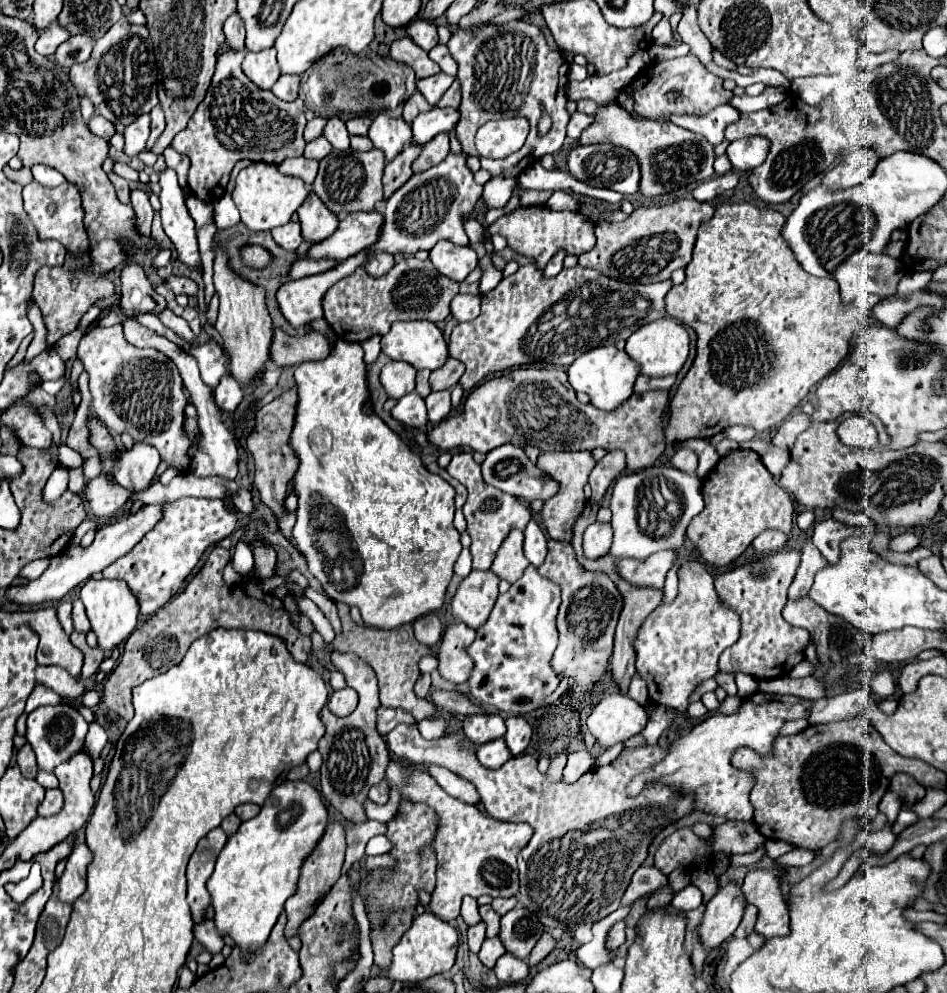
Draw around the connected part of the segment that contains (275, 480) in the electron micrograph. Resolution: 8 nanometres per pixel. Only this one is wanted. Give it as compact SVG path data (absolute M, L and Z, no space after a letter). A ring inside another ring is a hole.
M291 388L287 390L283 396L275 398L273 402L261 406L255 414L255 430L249 434L247 438L247 450L253 454L255 460L255 486L261 494L263 504L275 514L279 530L283 532L283 536L295 546L291 530L295 526L295 512L287 512L285 510L285 498L287 498L287 486L295 476L295 470L299 466L299 460L295 458L295 452L289 446L289 438L291 438L291 426L295 422L295 406L297 406L297 390Z

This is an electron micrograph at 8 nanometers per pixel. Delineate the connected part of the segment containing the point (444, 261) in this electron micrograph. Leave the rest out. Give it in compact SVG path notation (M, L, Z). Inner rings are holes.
M437 242L429 254L433 266L447 278L463 282L479 264L477 254L471 246L455 246L453 242Z

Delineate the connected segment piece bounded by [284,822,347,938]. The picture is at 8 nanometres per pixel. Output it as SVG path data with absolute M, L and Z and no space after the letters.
M331 822L321 838L321 842L317 844L317 848L313 850L311 858L305 860L303 868L301 868L301 878L299 878L299 888L297 894L291 896L285 902L285 912L287 912L287 926L285 926L285 938L297 936L299 926L315 912L315 906L329 894L329 890L335 886L335 882L341 876L341 868L343 868L343 860L345 860L345 828L339 822Z

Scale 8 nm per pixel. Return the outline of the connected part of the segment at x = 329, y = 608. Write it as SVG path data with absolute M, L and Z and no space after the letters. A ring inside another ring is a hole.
M307 586L305 590L303 590L303 594L307 596L307 598L311 598L321 610L323 610L323 614L327 616L327 620L331 622L331 626L333 626L333 630L339 634L341 632L341 622L339 622L339 616L337 616L337 608L335 608L335 602L333 600L329 600L327 596L323 596L321 592L317 592L315 588L311 588L311 586Z

